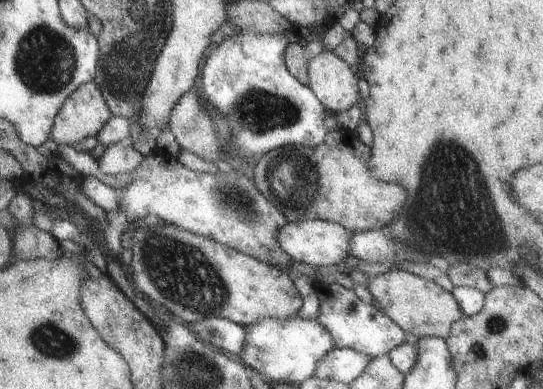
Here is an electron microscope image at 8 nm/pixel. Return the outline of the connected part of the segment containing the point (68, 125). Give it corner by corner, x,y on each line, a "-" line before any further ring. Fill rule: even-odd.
87,83
77,89
63,105
53,129
53,141
57,145
75,145
83,139
97,137
113,119
113,111
103,97
99,85

